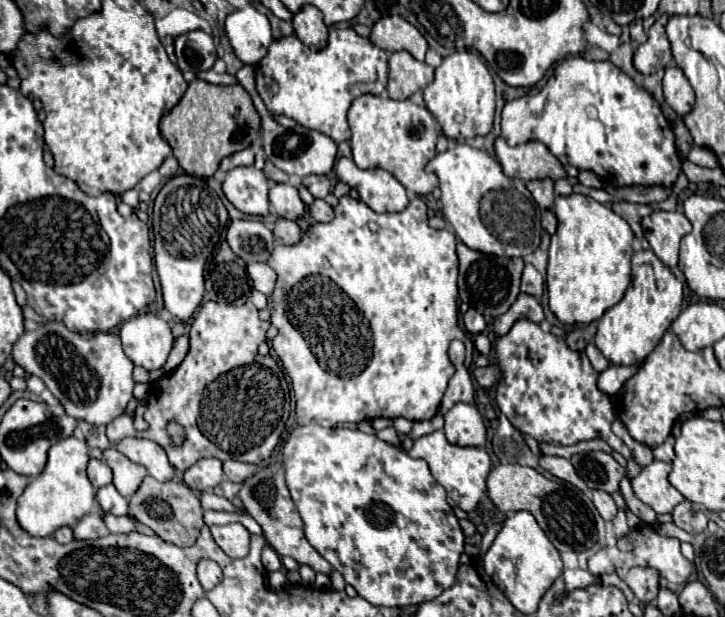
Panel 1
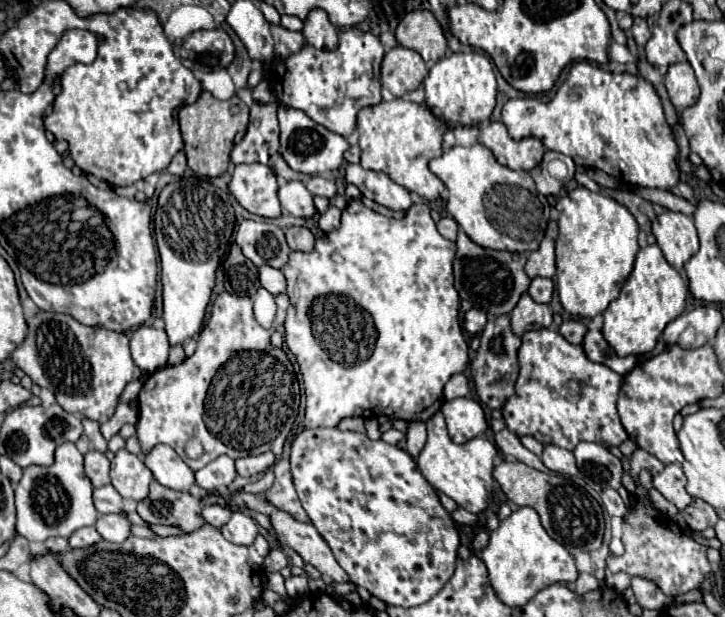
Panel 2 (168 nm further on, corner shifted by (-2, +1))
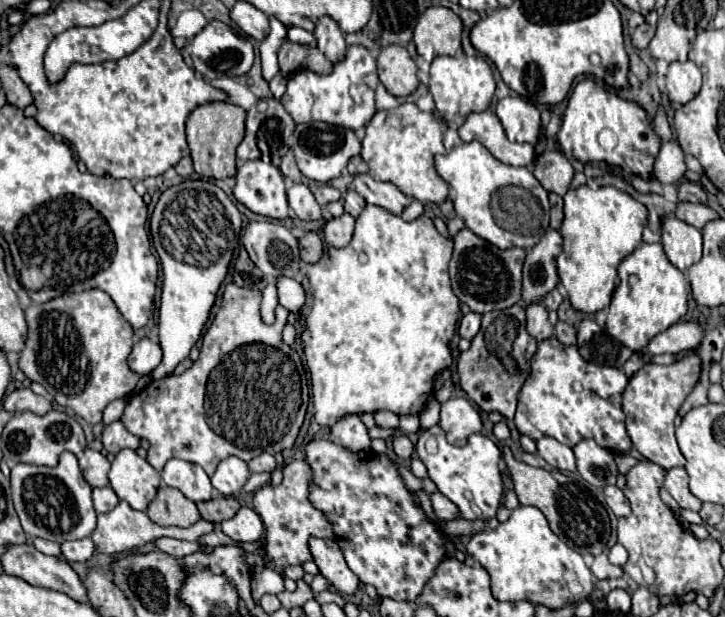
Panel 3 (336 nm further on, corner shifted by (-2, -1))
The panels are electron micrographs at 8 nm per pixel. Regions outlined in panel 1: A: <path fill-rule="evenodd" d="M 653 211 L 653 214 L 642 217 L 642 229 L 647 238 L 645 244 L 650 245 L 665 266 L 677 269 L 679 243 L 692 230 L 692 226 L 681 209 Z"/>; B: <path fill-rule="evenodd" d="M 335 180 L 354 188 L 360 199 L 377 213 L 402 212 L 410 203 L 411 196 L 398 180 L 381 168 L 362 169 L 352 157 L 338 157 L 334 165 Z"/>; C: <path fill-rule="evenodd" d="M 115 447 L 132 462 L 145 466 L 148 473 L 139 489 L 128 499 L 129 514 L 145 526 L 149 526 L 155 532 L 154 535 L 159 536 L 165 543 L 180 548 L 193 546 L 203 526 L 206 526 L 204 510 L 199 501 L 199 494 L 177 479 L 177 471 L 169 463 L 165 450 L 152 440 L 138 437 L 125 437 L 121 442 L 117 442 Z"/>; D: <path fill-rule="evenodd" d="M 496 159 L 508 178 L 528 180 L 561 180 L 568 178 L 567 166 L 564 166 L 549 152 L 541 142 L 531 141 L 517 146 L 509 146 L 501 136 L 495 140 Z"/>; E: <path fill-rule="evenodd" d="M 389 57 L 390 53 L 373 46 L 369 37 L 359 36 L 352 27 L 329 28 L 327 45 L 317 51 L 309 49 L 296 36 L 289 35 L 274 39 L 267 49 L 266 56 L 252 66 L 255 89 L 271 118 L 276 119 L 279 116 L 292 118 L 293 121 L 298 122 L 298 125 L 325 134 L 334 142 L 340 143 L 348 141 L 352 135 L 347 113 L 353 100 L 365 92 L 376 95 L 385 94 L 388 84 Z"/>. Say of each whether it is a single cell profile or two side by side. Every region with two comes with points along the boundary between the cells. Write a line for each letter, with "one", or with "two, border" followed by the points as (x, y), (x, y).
A: one
B: one
C: two, border (148, 475), (152, 475), (159, 481), (176, 478)
D: one
E: one

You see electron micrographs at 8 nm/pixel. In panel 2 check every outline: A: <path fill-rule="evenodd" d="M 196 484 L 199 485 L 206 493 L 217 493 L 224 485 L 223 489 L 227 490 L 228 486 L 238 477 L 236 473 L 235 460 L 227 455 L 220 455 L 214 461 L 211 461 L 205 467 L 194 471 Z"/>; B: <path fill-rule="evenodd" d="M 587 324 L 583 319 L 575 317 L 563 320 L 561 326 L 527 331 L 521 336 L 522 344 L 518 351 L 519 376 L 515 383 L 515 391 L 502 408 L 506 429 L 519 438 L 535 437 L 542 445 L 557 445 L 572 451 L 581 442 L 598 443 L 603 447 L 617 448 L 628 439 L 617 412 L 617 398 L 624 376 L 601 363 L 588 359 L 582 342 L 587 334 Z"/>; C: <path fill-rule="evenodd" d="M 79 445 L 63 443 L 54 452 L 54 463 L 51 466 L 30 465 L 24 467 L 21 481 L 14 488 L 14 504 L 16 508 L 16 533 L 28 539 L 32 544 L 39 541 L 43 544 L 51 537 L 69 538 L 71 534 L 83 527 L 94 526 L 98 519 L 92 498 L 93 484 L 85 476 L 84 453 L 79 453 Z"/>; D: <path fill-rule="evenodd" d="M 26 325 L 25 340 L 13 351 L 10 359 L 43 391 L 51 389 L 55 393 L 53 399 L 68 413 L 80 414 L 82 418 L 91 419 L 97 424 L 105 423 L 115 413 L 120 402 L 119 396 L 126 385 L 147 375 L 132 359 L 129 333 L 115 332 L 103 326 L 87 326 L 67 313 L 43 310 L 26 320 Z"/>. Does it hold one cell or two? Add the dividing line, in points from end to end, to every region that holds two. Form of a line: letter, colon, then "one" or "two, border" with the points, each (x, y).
A: one
B: two, border (557, 328), (557, 331), (567, 340), (575, 344), (581, 344)
C: one
D: one

